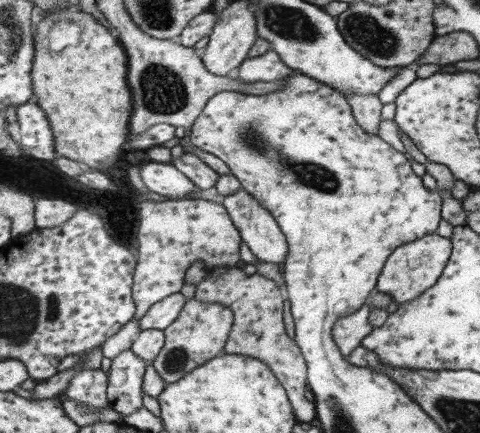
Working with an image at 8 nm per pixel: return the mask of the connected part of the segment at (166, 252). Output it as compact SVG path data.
M201 198L197 200L182 199L170 200L166 202L152 202L143 200L143 204L141 204L141 224L139 225L139 231L137 231L137 240L140 246L138 248L138 265L136 268L135 284L133 285L133 296L136 299L136 315L133 319L142 319L154 304L157 304L157 302L171 296L172 294L181 292L181 286L186 283L188 268L193 263L204 260L205 264L209 266L210 269L215 266L223 266L224 268L238 266L238 262L241 260L241 242L244 242L244 238L242 237L241 231L235 226L235 223L221 224L222 218L223 220L227 221L231 220L231 216L229 216L228 212L224 211L222 206L205 204L204 200Z

